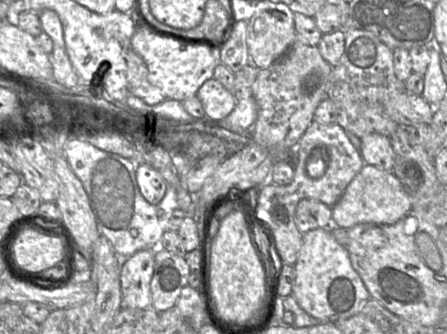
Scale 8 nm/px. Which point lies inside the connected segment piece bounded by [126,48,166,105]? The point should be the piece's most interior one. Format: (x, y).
(137, 72)

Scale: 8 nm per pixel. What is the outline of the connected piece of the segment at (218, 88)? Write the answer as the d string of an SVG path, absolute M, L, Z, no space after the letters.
M214 78L204 82L196 96L202 103L206 118L212 122L219 122L226 118L237 103L233 93Z

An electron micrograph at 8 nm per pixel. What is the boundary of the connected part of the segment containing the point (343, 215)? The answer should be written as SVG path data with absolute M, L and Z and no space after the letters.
M365 163L333 205L333 225L344 229L360 223L393 225L411 209L410 199L394 174Z

